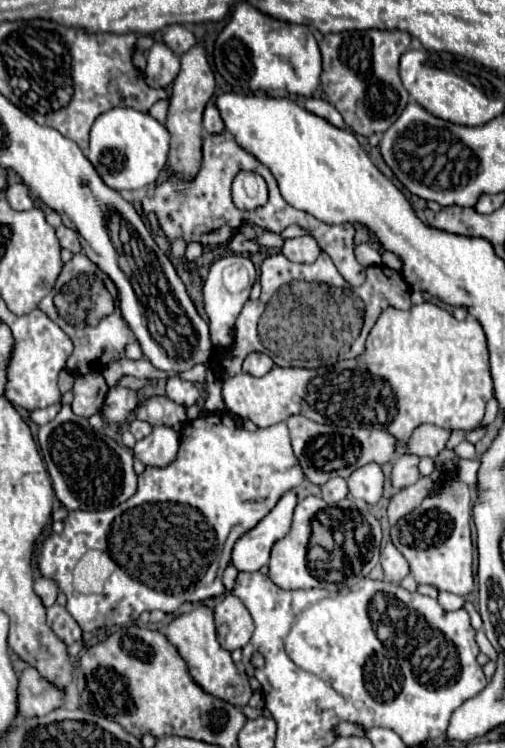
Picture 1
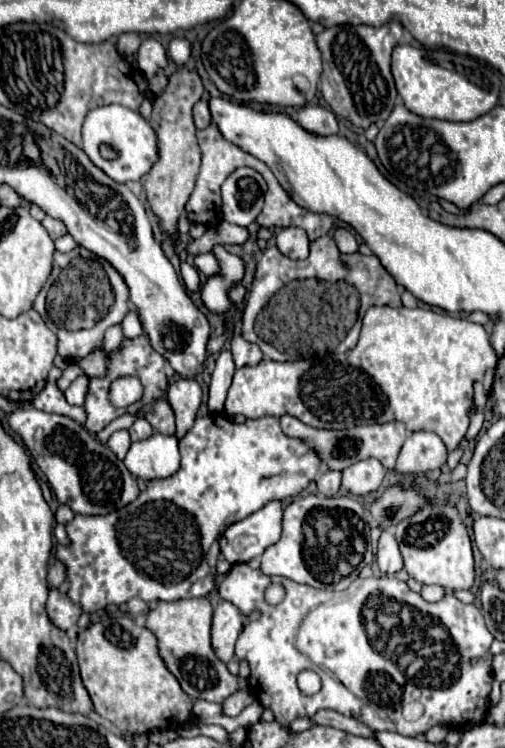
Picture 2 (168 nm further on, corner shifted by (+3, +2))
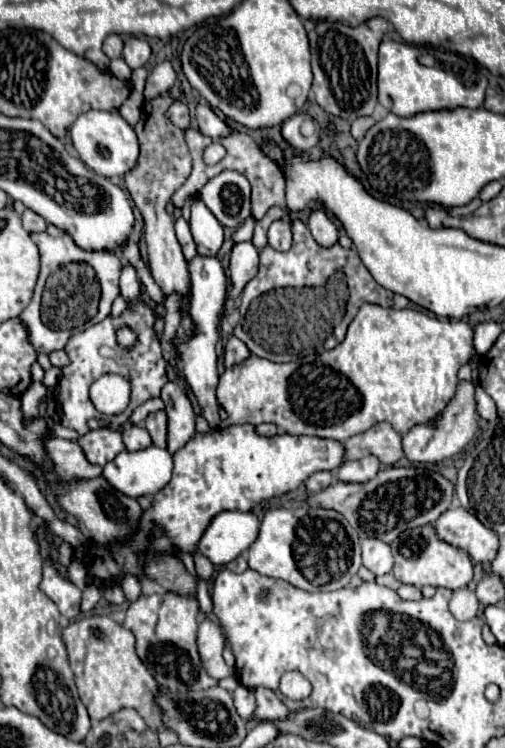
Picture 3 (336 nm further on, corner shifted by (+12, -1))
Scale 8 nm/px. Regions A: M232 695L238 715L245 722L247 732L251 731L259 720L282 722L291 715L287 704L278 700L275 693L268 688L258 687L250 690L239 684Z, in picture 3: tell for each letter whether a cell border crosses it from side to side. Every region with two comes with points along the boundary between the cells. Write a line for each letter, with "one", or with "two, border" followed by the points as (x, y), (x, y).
A: two, border (253, 690), (255, 708), (245, 722)

